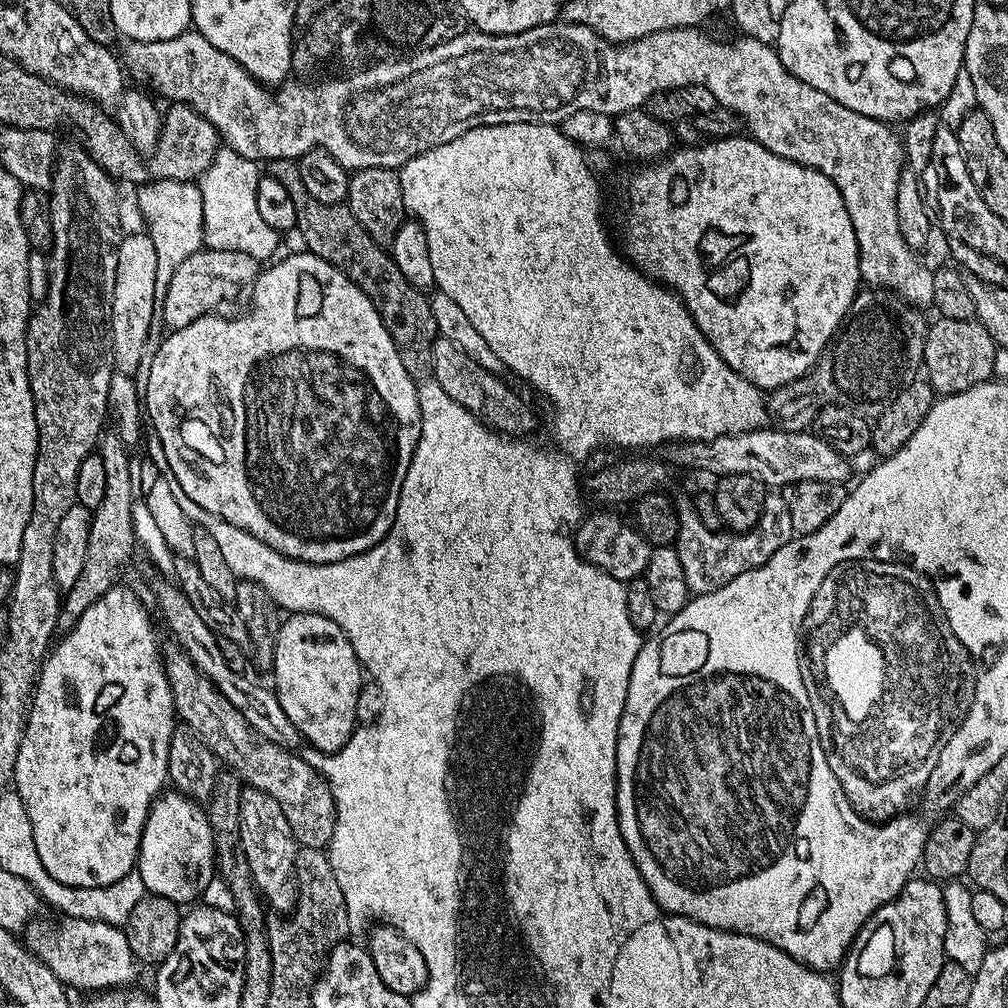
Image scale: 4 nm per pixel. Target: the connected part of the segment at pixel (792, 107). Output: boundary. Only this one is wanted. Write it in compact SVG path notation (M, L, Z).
M571 22L543 24L542 26L534 26L530 30L522 30L518 34L506 34L505 36L495 36L494 34L486 34L485 32L477 32L475 30L467 31L468 32L461 31L459 34L449 35L447 38L425 47L428 49L426 49L425 52L418 53L417 56L408 56L405 60L384 60L381 64L364 66L364 74L361 77L350 77L346 82L342 82L339 78L321 79L319 82L313 83L313 88L308 85L311 84L308 82L300 82L304 84L285 82L279 85L277 92L280 93L278 93L277 96L271 96L271 94L268 93L271 91L245 70L237 60L230 58L230 54L224 54L222 50L210 46L210 42L206 42L206 38L202 38L202 34L195 30L178 34L178 38L170 38L166 42L127 41L127 43L123 45L125 48L124 52L122 51L122 64L131 75L133 72L138 79L149 80L149 82L165 96L165 101L175 102L177 104L188 104L195 112L205 116L216 128L216 131L219 132L221 141L223 141L227 147L234 149L238 154L242 154L242 158L250 158L257 162L296 160L312 149L324 149L347 170L355 170L357 168L394 168L399 170L403 168L406 161L410 158L414 158L434 146L442 146L446 142L454 142L454 138L461 136L467 128L477 128L483 124L559 125L560 121L565 120L570 114L578 114L578 110L594 110L598 114L606 114L607 116L615 118L618 114L622 114L626 110L644 108L649 98L653 96L655 92L683 90L692 84L704 86L707 90L710 90L710 93L714 94L717 105L729 108L745 125L748 123L749 130L747 129L747 131L750 133L751 139L757 140L762 146L766 146L766 150L770 150L782 158L793 160L802 166L810 166L814 170L826 174L826 178L830 178L830 182L834 182L834 186L838 186L838 190L842 194L842 202L846 202L846 210L850 214L850 222L854 222L854 234L858 238L858 254L860 255L860 278L865 285L873 288L887 288L889 292L895 292L896 295L901 296L903 300L907 300L909 304L914 304L921 310L927 309L929 305L931 305L932 299L934 298L934 278L932 277L932 272L928 270L926 270L926 272L904 272L904 252L906 253L906 245L902 234L898 230L898 214L896 213L898 182L900 181L901 172L905 171L906 168L906 153L901 137L897 135L897 133L895 136L895 134L888 129L891 127L889 127L885 121L866 118L862 114L858 114L854 110L850 110L846 106L834 102L834 98L830 98L830 94L822 94L822 90L814 90L814 86L806 86L806 82L794 78L794 74L790 74L790 70L786 70L786 66L782 66L775 47L763 44L748 36L737 38L738 40L732 40L729 44L723 44L720 40L711 40L706 33L700 32L704 30L701 30L699 27L662 30L649 36L643 36L637 40L617 44L601 38L593 28L587 28L585 24L574 24Z

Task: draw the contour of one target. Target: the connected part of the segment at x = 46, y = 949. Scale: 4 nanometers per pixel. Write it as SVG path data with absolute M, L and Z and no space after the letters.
M61 915L52 921L37 918L26 929L26 947L69 989L107 990L133 983L138 961L130 950L123 927Z

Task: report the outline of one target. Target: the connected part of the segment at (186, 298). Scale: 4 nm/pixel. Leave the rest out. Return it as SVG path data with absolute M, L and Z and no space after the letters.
M205 246L199 252L190 254L190 258L182 262L182 266L174 269L168 288L162 294L165 329L184 328L198 318L219 313L223 309L220 307L232 300L231 294L224 292L224 288L251 289L258 279L256 268L258 262L250 258L250 254L242 254L234 250Z

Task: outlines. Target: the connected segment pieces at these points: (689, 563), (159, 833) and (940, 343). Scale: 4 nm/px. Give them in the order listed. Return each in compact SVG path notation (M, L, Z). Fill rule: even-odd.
M780 492L768 494L758 522L751 530L744 532L706 530L691 499L677 499L675 505L680 525L674 547L678 559L682 561L682 574L686 574L689 593L698 596L713 593L714 590L726 586L726 582L738 578L740 574L760 568L795 535L787 497Z
M168 790L157 796L152 801L152 808L144 823L138 853L138 871L144 883L145 893L172 900L178 906L191 905L203 897L207 884L214 876L215 859L214 838L207 811L197 801L175 790Z
M933 319L929 323L924 343L922 368L925 373L928 371L927 383L931 384L933 393L940 396L953 396L955 392L970 390L970 386L978 386L984 380L993 379L997 351L986 326L982 326L979 320Z

